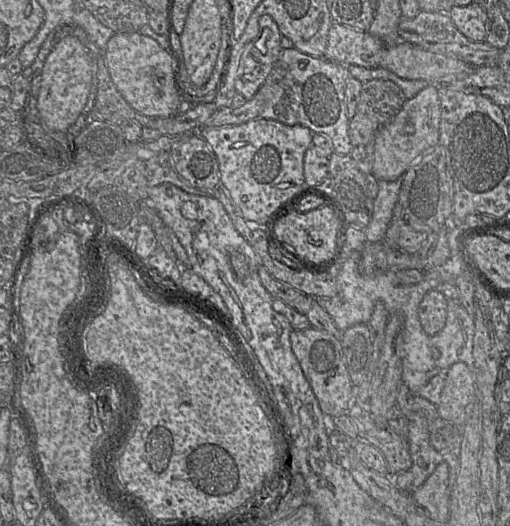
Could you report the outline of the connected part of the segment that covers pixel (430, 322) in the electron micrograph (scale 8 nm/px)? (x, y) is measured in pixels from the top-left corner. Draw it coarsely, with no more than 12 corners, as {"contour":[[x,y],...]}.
{"contour":[[425,294],[418,308],[424,331],[433,336],[446,324],[448,298]]}

